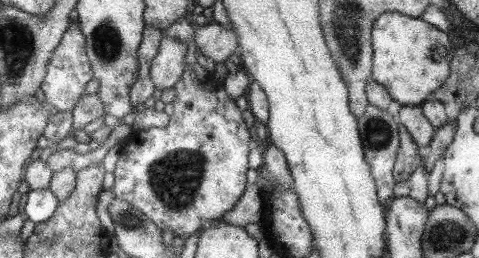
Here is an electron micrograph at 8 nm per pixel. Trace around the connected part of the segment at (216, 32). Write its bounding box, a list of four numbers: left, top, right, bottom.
[195,22,238,62]

